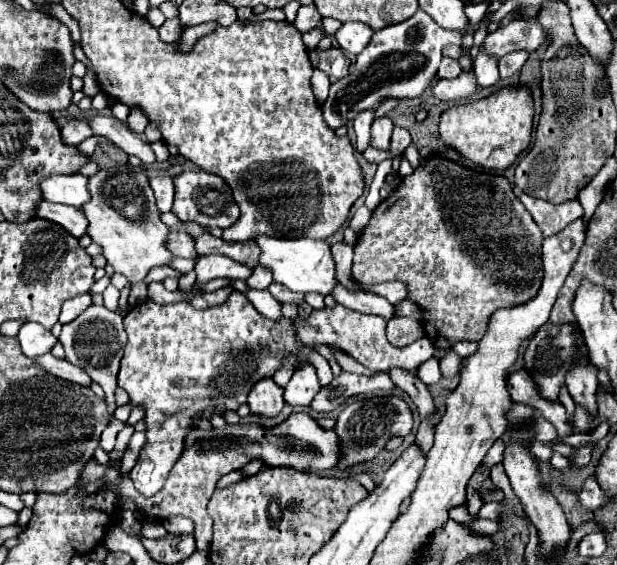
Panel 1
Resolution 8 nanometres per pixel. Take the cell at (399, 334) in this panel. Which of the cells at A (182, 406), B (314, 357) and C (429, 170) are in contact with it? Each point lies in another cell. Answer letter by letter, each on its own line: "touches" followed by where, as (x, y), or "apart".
A: touches (396, 345)
B: apart
C: touches (422, 327)

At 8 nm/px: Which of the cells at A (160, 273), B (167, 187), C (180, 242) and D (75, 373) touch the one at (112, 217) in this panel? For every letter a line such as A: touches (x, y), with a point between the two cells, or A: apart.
A: touches (152, 268)
B: touches (153, 195)
C: touches (167, 247)
D: apart

